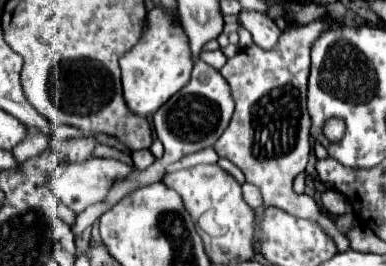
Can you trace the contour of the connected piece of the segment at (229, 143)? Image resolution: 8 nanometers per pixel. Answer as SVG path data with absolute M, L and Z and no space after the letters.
M315 20L303 28L285 30L277 48L261 50L259 46L249 46L227 60L227 64L221 68L221 74L231 86L235 112L227 130L213 148L221 158L237 164L243 170L247 182L261 190L265 206L275 206L293 216L319 222L319 226L329 232L341 250L341 244L349 244L349 238L339 234L329 218L321 216L321 208L311 196L295 194L291 188L293 178L305 170L311 148L311 120L307 112L309 48L311 42L321 34L323 26L323 22Z

